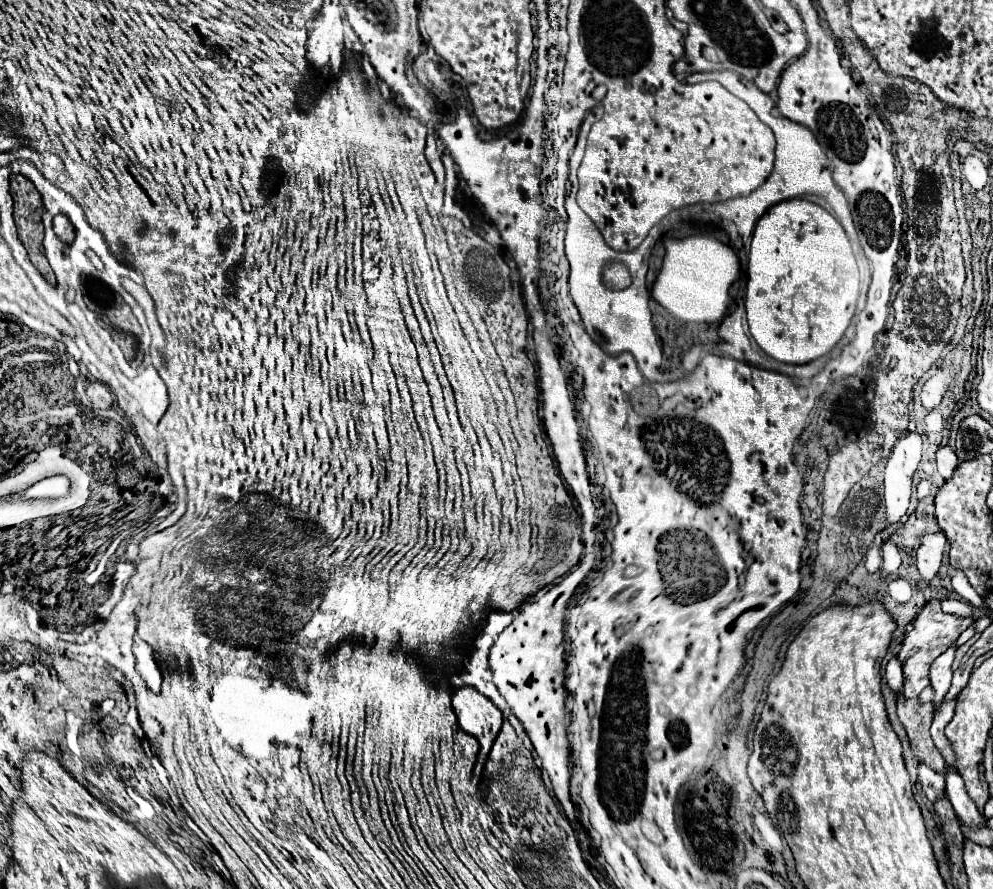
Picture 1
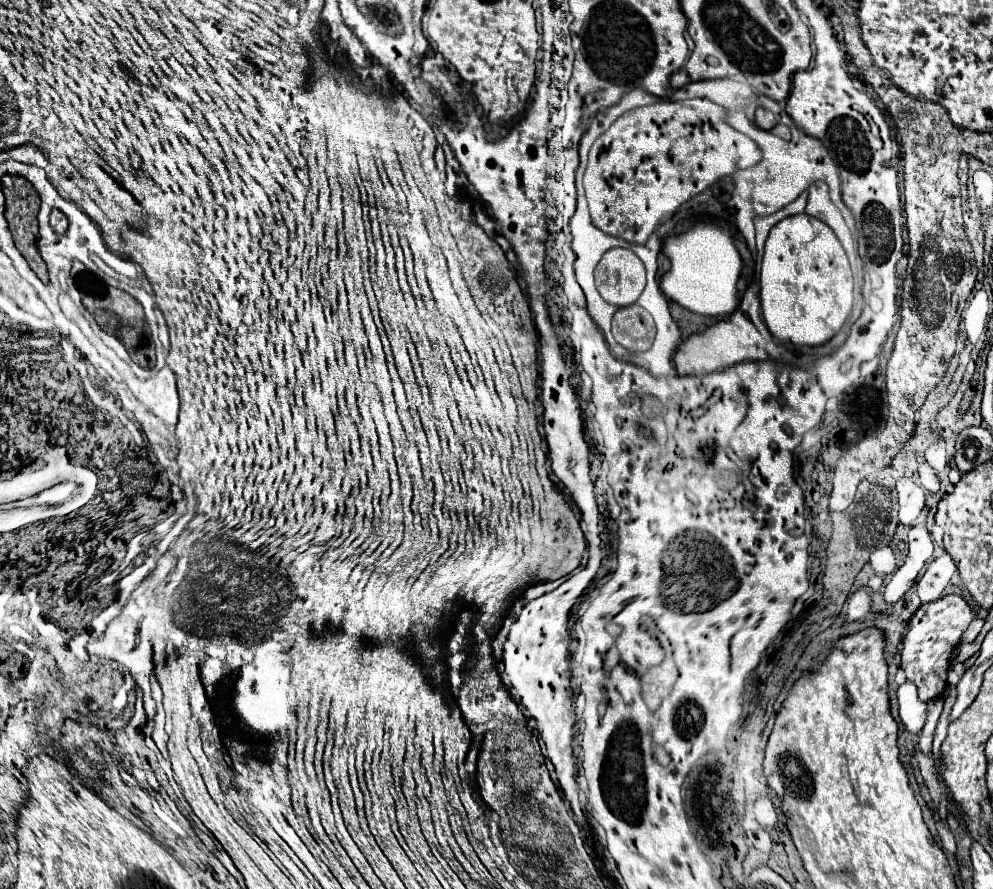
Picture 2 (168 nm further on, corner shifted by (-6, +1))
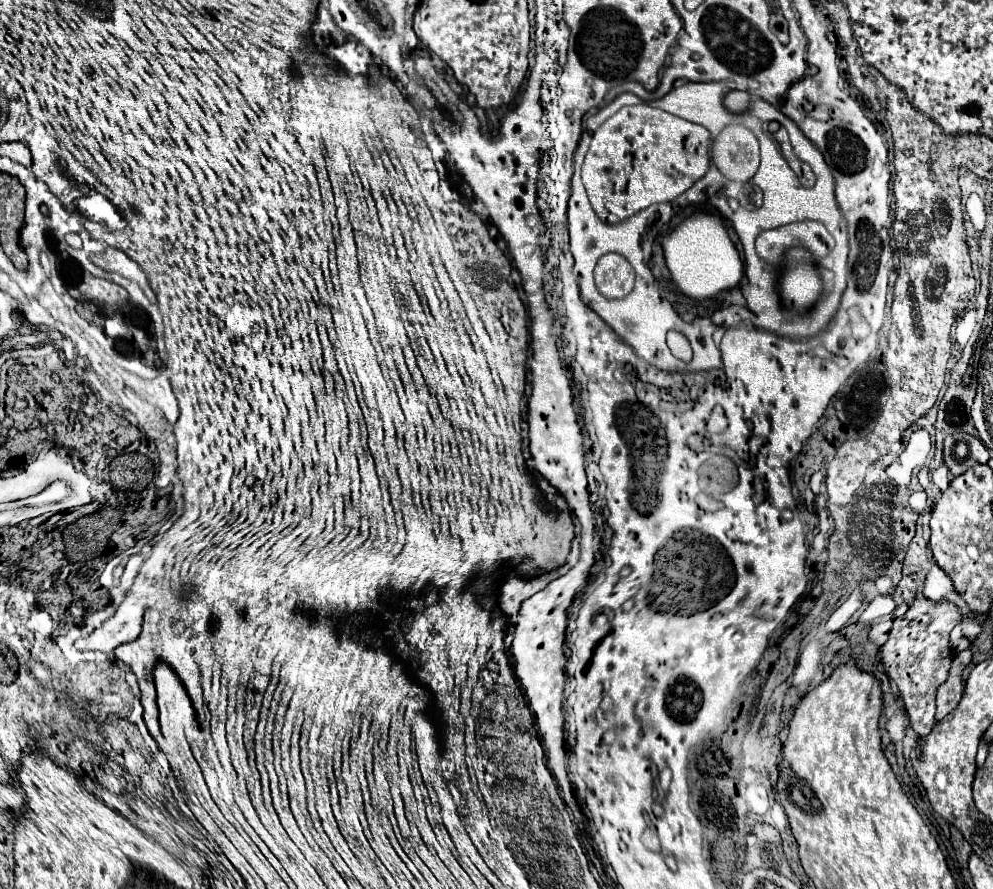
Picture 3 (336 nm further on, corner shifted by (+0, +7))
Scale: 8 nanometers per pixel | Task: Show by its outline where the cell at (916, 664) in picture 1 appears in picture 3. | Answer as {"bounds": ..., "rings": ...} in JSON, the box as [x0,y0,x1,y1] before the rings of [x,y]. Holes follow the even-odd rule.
{"bounds":[881,597,961,737],"rings":[[[919,597],[913,601],[905,615],[893,619],[889,641],[881,647],[885,673],[891,681],[895,681],[903,705],[911,717],[911,727],[921,737],[925,737],[935,725],[935,693],[937,687],[945,681],[949,665],[953,661],[949,633],[959,621],[961,613],[955,603]]]}

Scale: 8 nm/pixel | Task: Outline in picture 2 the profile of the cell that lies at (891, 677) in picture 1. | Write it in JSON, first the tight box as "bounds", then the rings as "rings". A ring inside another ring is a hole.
{"bounds":[897,681,927,733],"rings":[[[911,681],[901,685],[897,695],[899,695],[899,715],[901,715],[905,729],[909,733],[919,733],[927,723],[927,715],[925,715],[927,703],[919,701],[917,687]]]}

